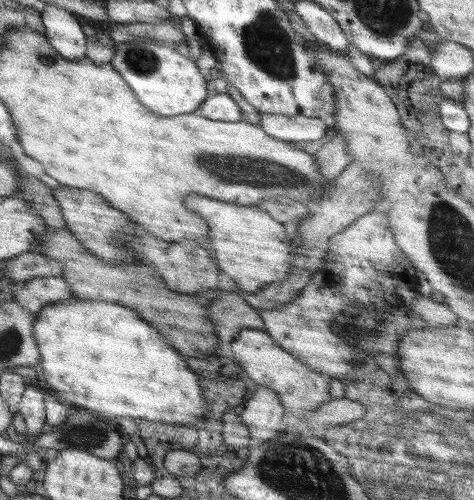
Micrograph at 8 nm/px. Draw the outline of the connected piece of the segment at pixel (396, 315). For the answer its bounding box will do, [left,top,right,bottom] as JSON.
[256,271,426,380]

